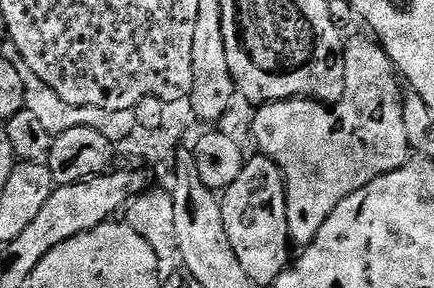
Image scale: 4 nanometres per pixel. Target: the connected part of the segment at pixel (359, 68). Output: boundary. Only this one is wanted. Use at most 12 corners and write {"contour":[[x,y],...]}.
{"contour":[[350,37],[345,94],[274,100],[258,151],[287,187],[292,245],[412,159],[404,85]]}

